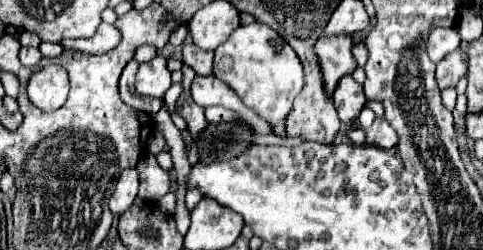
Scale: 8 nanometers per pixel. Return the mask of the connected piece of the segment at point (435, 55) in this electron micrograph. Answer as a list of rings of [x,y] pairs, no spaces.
[[[436,28],[430,36],[428,36],[428,42],[426,42],[426,50],[428,50],[428,56],[434,64],[438,64],[438,60],[444,60],[444,56],[448,56],[450,52],[454,52],[461,43],[460,34],[450,28],[450,30],[444,30],[444,28]]]

